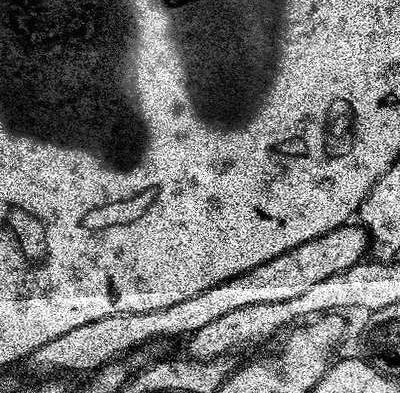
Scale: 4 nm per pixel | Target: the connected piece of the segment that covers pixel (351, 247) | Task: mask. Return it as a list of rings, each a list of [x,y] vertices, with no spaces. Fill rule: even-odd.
[[[349,223],[334,231],[326,231],[326,235],[318,235],[318,239],[310,239],[306,243],[298,243],[290,251],[246,271],[242,275],[234,275],[234,279],[226,279],[222,283],[214,283],[214,287],[206,287],[206,291],[198,291],[191,299],[182,299],[182,303],[174,303],[170,307],[158,307],[158,311],[130,311],[118,315],[106,315],[106,319],[94,319],[94,323],[86,323],[83,327],[73,327],[63,335],[57,335],[53,341],[38,347],[26,359],[26,366],[32,373],[52,375],[55,369],[64,373],[84,373],[91,375],[106,363],[126,357],[126,353],[146,341],[154,341],[158,337],[181,337],[187,339],[194,331],[207,327],[221,315],[227,315],[238,307],[247,307],[254,303],[282,303],[286,299],[303,295],[311,285],[321,279],[330,279],[330,275],[338,275],[338,271],[346,271],[359,261],[365,260],[369,252],[368,232],[359,223]]]

